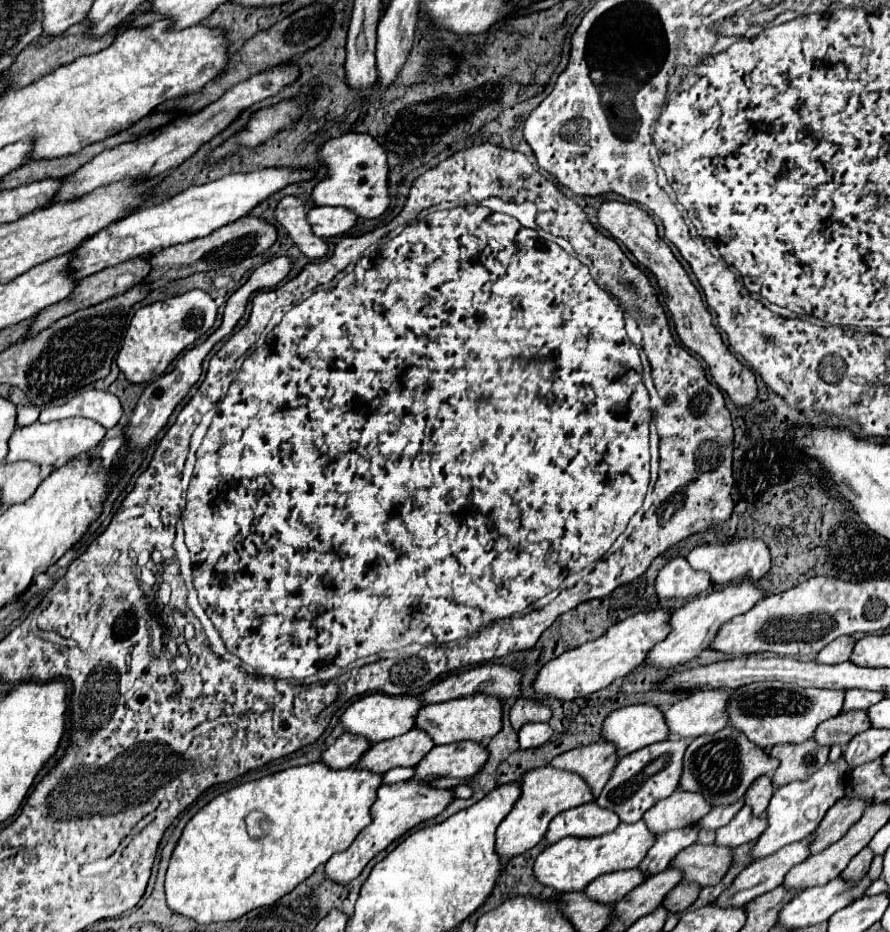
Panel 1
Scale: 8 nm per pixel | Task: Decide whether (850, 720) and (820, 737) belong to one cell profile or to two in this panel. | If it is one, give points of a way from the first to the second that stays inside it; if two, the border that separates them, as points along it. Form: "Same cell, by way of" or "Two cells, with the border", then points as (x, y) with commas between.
Same cell, by way of (831, 726)

